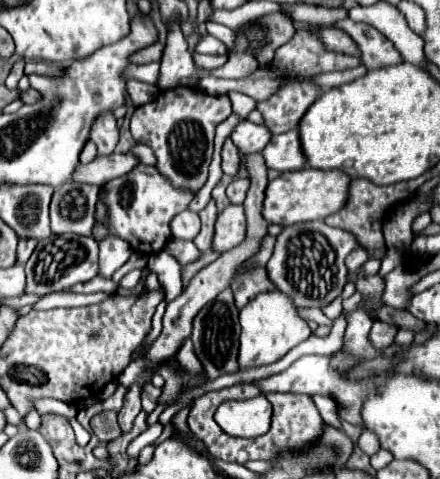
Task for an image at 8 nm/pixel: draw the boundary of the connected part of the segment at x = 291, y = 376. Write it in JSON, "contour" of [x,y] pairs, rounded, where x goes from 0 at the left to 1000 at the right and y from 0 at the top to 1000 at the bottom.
{"contour":[[[686,743],[682,752],[673,752],[659,768],[650,768],[645,777],[636,781],[623,781],[605,793],[591,793],[582,797],[595,818],[673,818],[673,823],[736,823],[736,827],[750,827],[759,831],[773,852],[773,873],[795,881],[795,885],[823,885],[823,868],[818,868],[818,852],[823,852],[823,839],[827,831],[841,823],[841,814],[850,810],[855,793],[850,785],[845,789],[832,789],[823,797],[791,797],[777,789],[782,777],[759,777],[750,768],[750,747],[745,743]]]}

